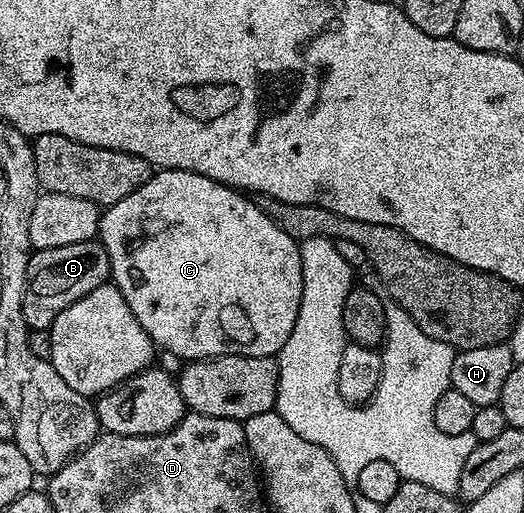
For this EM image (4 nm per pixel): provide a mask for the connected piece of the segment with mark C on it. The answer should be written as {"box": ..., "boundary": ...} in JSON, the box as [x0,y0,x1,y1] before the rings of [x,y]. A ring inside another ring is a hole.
{"box":[98,168,302,362],"boundary":[[[166,168],[153,171],[152,177],[134,194],[126,194],[122,202],[114,202],[103,209],[100,217],[98,239],[108,251],[108,261],[112,267],[111,283],[122,290],[122,298],[126,298],[126,306],[134,310],[134,318],[142,322],[142,330],[150,334],[152,343],[157,349],[178,354],[181,360],[191,362],[206,360],[209,356],[271,356],[275,357],[290,338],[290,330],[294,330],[294,322],[298,318],[300,299],[302,298],[302,258],[298,241],[290,238],[286,230],[282,230],[265,214],[255,199],[245,193],[219,184],[217,180],[206,178],[202,174],[183,172]]]}

